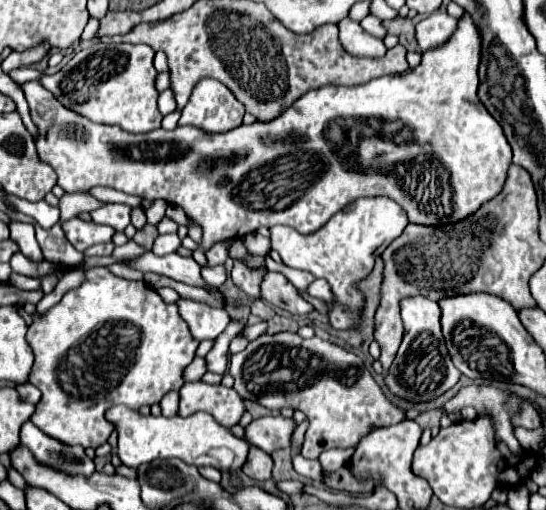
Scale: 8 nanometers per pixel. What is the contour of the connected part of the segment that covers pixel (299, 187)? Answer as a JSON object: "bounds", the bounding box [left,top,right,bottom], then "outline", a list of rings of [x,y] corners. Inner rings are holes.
{"bounds":[22,16,512,252],"outline":[[[462,16],[462,20],[458,22],[458,30],[454,32],[454,36],[442,44],[442,48],[432,48],[430,52],[422,54],[422,62],[420,66],[412,68],[410,72],[404,74],[392,74],[392,76],[382,76],[382,78],[374,78],[362,86],[324,86],[320,90],[310,90],[308,94],[304,94],[300,100],[296,100],[288,110],[284,110],[278,118],[274,118],[272,122],[254,122],[252,126],[238,126],[230,132],[218,134],[218,136],[206,136],[206,132],[198,132],[198,128],[190,128],[190,126],[178,126],[174,130],[164,130],[164,128],[156,128],[148,134],[130,134],[124,132],[118,126],[106,126],[106,124],[96,124],[92,120],[88,120],[86,116],[64,108],[46,88],[40,86],[40,82],[32,80],[32,82],[24,82],[22,90],[24,96],[30,104],[30,116],[32,122],[38,126],[38,136],[36,136],[36,150],[38,150],[38,158],[46,164],[50,164],[58,176],[58,186],[62,186],[66,192],[84,192],[88,194],[92,188],[96,186],[106,186],[106,188],[114,188],[126,194],[134,194],[140,198],[148,198],[148,200],[156,200],[162,198],[166,202],[172,202],[176,206],[180,206],[188,216],[192,216],[200,226],[202,226],[202,244],[200,250],[208,252],[218,240],[226,240],[226,238],[242,238],[246,232],[254,232],[260,226],[276,226],[276,224],[286,224],[296,228],[300,234],[310,234],[318,228],[322,228],[336,212],[340,212],[346,204],[350,204],[356,198],[362,196],[390,196],[394,202],[398,202],[406,214],[408,220],[414,224],[440,224],[440,222],[454,222],[454,220],[462,220],[466,218],[470,212],[476,212],[476,208],[480,204],[484,204],[486,200],[490,200],[492,196],[496,196],[496,192],[500,192],[504,180],[506,180],[506,170],[510,166],[512,160],[512,148],[506,142],[506,136],[500,128],[500,124],[492,118],[492,114],[486,110],[486,106],[480,102],[478,98],[478,62],[480,62],[480,40],[478,40],[478,30],[474,28],[474,22],[470,20],[470,16]],[[42,114],[50,116],[50,126],[46,128],[46,134],[42,134]],[[268,164],[276,164],[276,172],[256,172]]]}

